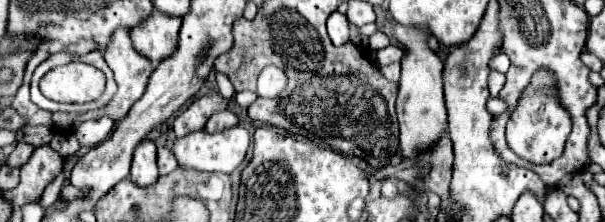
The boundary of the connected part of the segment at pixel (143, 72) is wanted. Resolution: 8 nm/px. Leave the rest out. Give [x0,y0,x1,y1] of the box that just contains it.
[85,28,154,120]

